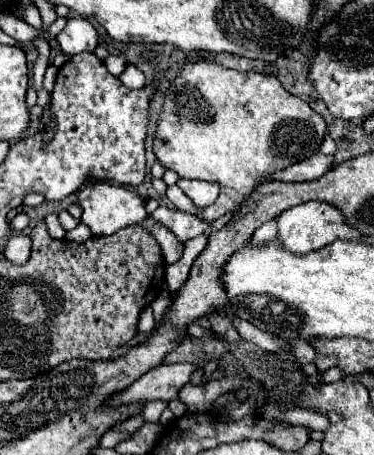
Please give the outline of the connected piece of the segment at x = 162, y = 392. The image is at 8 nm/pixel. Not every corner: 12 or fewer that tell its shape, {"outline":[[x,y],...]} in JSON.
{"outline":[[190,363],[150,369],[106,405],[172,401],[190,381]]}

